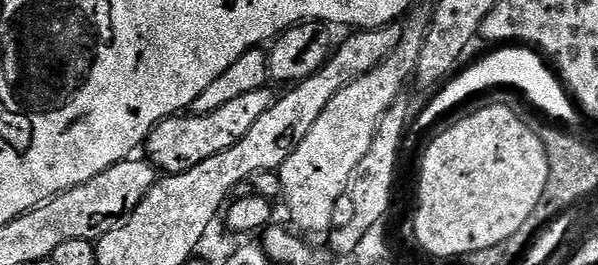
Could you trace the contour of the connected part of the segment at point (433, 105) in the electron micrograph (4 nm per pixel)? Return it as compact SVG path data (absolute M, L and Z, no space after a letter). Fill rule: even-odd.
M498 47L495 49L498 50L488 54L483 61L468 66L462 74L459 72L453 79L447 80L435 92L439 93L423 107L422 114L415 121L413 118L412 131L407 132L402 139L402 147L407 154L414 152L417 154L419 151L425 150L435 137L439 137L444 130L449 129L455 121L459 120L458 105L464 104L469 97L474 97L477 93L484 92L485 89L496 88L497 85L507 85L510 89L519 89L540 112L547 113L551 117L547 117L551 122L561 123L566 127L574 127L570 125L576 124L578 117L580 118L575 102L566 86L556 76L555 70L533 48Z

